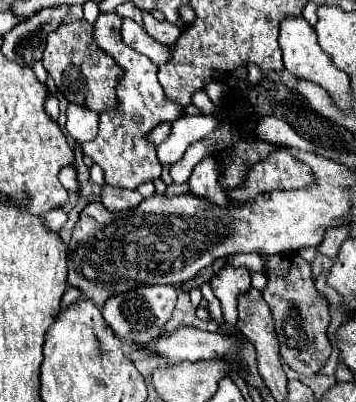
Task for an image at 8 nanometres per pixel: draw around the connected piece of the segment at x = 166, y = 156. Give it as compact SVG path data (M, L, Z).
M181 116L171 124L171 132L161 146L157 146L157 156L161 164L175 164L181 160L189 144L205 138L217 128L219 120L213 116Z

